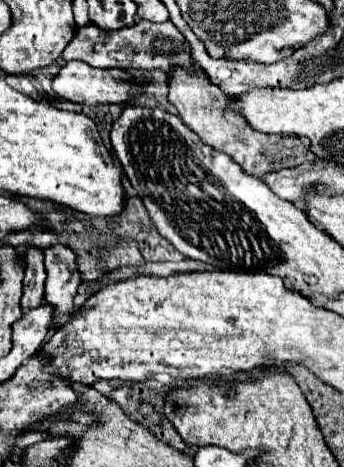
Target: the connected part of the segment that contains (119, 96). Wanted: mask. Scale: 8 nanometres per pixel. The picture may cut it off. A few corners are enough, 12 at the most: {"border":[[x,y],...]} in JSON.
{"border":[[66,61],[52,89],[82,105],[134,99],[130,75]]}

